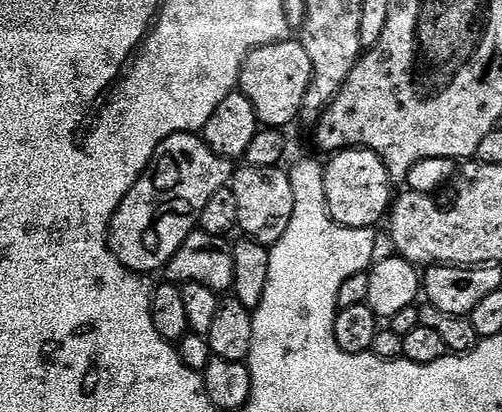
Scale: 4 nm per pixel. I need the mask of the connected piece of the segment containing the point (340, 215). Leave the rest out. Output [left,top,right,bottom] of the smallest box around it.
[323,148,393,228]

